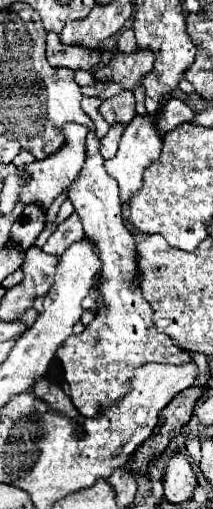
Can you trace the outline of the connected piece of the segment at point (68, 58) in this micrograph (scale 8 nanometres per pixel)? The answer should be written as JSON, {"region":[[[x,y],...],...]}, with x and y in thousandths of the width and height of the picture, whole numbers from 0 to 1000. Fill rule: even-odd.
{"region":[[[221,65],[221,120],[239,132],[427,139],[474,124],[465,100],[418,100],[371,88],[296,88],[268,65]]]}

